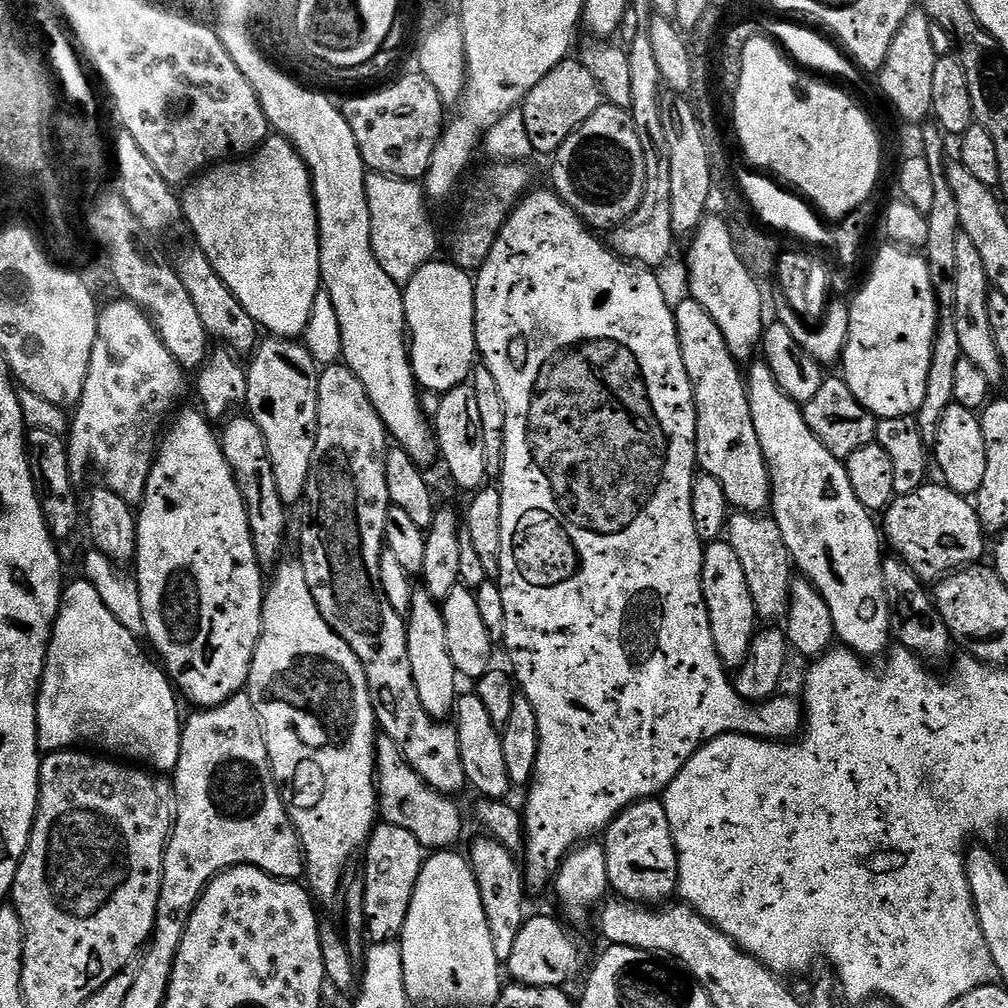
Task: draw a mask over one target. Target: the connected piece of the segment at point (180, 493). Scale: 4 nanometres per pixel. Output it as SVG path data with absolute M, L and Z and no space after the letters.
M199 407L183 408L175 413L163 433L144 498L138 504L134 575L151 651L158 657L177 693L203 710L217 708L248 687L250 666L262 626L266 576L254 554L246 506L220 448L217 429Z

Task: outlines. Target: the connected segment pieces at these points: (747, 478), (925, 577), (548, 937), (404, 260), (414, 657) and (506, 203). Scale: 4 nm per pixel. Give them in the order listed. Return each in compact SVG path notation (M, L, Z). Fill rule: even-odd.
M685 298L675 305L678 342L682 362L692 383L696 403L696 462L700 472L718 478L718 486L726 494L729 505L742 512L763 513L772 502L772 479L768 463L750 418L748 386L741 365L730 354L718 322L698 306L698 302Z
M926 482L914 494L896 496L882 513L882 536L895 555L921 581L939 582L962 568L976 566L984 556L986 533L969 497L960 496L943 483Z
M529 915L527 919L525 919L524 925L522 926L522 930L518 930L518 939L514 942L514 946L510 950L510 958L506 961L506 972L512 975L511 979L515 981L517 984L525 984L526 986L534 986L535 988L558 988L564 985L567 985L567 980L572 980L576 975L580 972L580 967L584 964L584 952L580 949L580 944L575 940L574 937L571 936L570 933L567 932L566 929L563 928L562 925L559 924L558 921L555 920L552 916L532 916Z
M380 172L366 175L366 198L370 202L370 238L378 266L394 278L398 285L406 285L422 266L437 259L436 228L428 217L429 201L415 180L383 176Z
M413 591L410 610L406 617L406 627L408 630L410 674L414 678L418 698L422 698L422 706L426 709L426 714L430 714L438 721L443 721L453 715L456 706L458 673L454 661L450 659L450 645L446 642L443 607L428 591Z
M492 162L480 172L480 177L463 189L459 197L460 209L456 212L456 225L452 228L451 263L472 274L486 262L506 218L533 187L532 172L524 162Z

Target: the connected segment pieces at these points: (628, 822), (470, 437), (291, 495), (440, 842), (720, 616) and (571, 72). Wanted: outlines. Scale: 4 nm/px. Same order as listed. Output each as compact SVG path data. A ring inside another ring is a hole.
M663 799L640 800L636 804L631 804L624 812L619 812L603 833L602 843L606 854L608 883L611 891L617 897L631 900L633 904L660 906L671 901L677 895L680 883L678 878L678 854L674 846L670 822L666 818Z
M471 383L459 384L454 390L439 397L440 405L434 416L434 435L439 459L444 460L452 480L460 488L476 490L485 483L486 450L482 446L482 418L478 415L478 394L474 394Z
M269 335L257 343L247 361L247 415L258 422L270 450L270 466L274 466L274 483L285 506L303 501L310 462L314 458L314 442L318 426L318 382L321 369L303 343L296 338Z
M383 734L376 742L376 777L378 812L383 823L409 830L426 850L444 850L459 840L464 820L455 799L429 787L406 762L400 745Z
M723 539L711 541L704 548L704 561L700 571L702 594L706 610L710 614L710 630L714 634L714 646L725 668L738 670L746 662L752 645L752 637L758 631L758 617L754 598L750 598L750 586L746 586L746 574L738 554Z
M569 58L554 66L554 70L550 70L550 74L546 74L534 90L530 90L522 105L533 153L541 152L551 157L560 149L562 142L566 142L566 138L570 138L570 134L574 134L574 130L578 130L578 126L582 126L582 122L586 122L586 118L590 118L590 114L594 114L594 110L598 110L603 103L605 98L598 86L598 78L586 70L579 58Z

